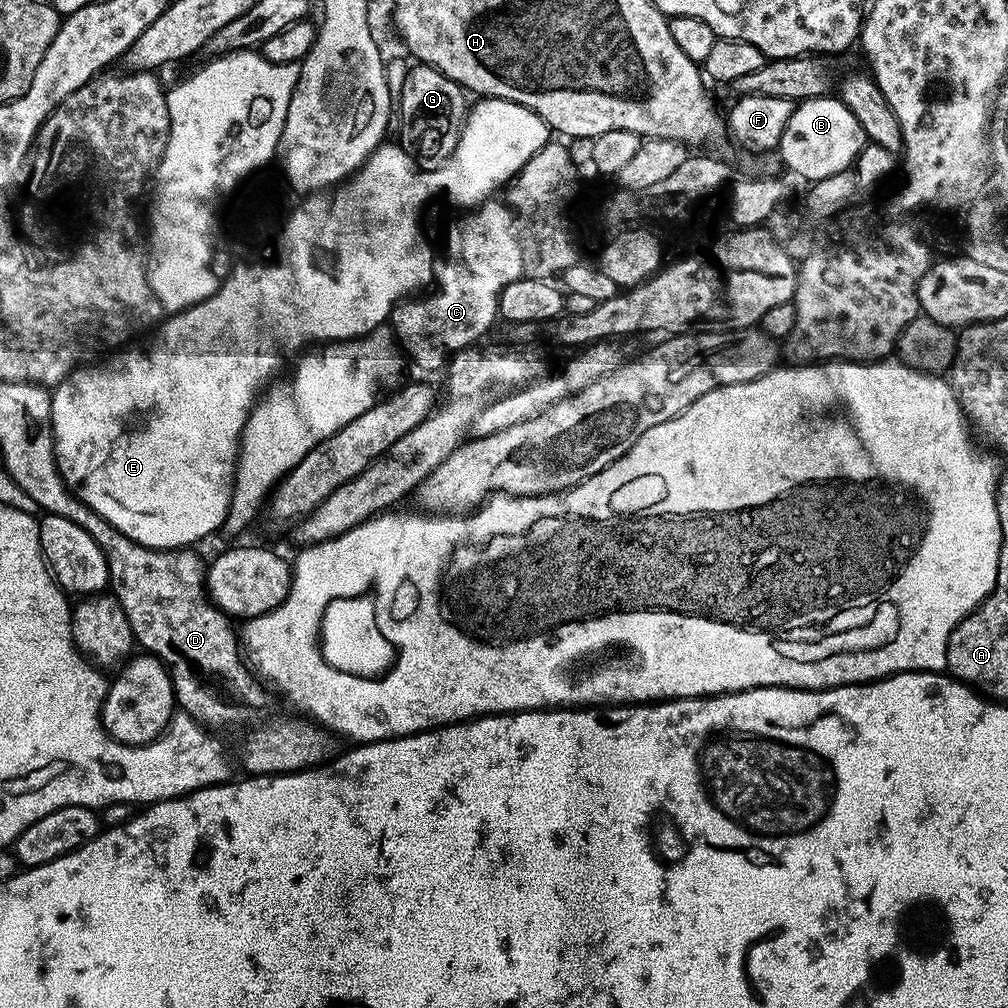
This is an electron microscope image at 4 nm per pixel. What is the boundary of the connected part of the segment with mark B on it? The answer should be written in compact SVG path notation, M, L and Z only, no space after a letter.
M829 94L810 97L808 100L799 101L793 107L790 122L786 122L786 130L782 130L778 155L784 159L784 164L790 171L797 172L798 175L805 176L813 182L819 182L839 172L848 172L860 157L865 143L866 137L858 118L854 118L854 114L844 105L843 100Z

